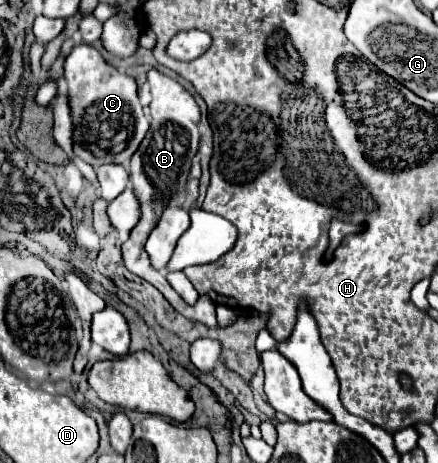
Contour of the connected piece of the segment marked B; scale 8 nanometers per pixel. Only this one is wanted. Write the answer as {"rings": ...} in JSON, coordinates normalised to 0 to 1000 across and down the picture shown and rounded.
{"rings":[[[342,149],[338,153],[338,184],[342,184],[342,205],[347,205],[347,222],[342,222],[342,279],[320,313],[320,322],[306,330],[301,339],[301,404],[306,404],[306,421],[320,434],[320,477],[315,486],[297,499],[297,512],[279,525],[279,551],[283,551],[283,572],[292,585],[311,590],[315,598],[324,598],[329,607],[347,611],[384,650],[388,659],[416,676],[420,685],[434,685],[438,693],[466,698],[475,706],[493,706],[493,654],[479,650],[479,641],[457,637],[447,659],[429,659],[379,607],[379,598],[365,585],[352,585],[342,572],[342,559],[333,555],[329,542],[329,525],[342,508],[342,499],[356,490],[356,482],[365,477],[370,456],[384,447],[384,438],[406,421],[420,417],[425,408],[425,382],[434,369],[434,352],[443,343],[443,335],[452,330],[457,317],[457,292],[452,292],[452,261],[457,261],[457,231],[443,218],[443,210],[397,171],[379,166],[374,158],[365,158],[361,149]]]}

